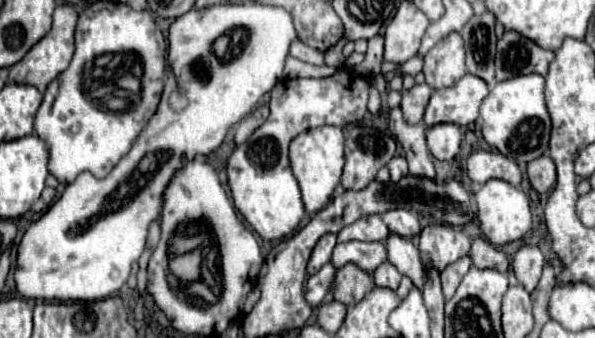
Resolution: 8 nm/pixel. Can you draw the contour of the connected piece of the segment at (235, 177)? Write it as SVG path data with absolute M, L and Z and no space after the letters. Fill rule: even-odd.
M342 69L334 77L326 79L284 79L270 91L270 95L268 119L250 135L246 143L234 149L234 153L228 157L226 173L236 209L262 239L276 241L290 235L304 215L298 181L288 163L290 141L298 133L312 127L344 127L360 121L368 111L368 81L362 75Z

